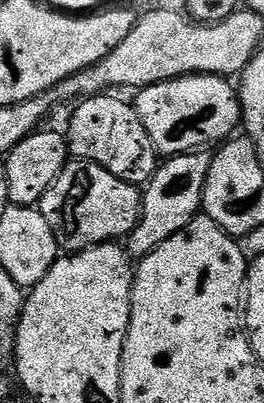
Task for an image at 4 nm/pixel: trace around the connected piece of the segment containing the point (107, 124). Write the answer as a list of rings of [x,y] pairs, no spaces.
[[[96,95],[80,100],[74,106],[71,126],[65,129],[69,153],[72,158],[105,167],[109,175],[117,175],[117,179],[125,183],[143,187],[159,168],[161,157],[138,118],[134,104],[115,96],[119,95]]]

